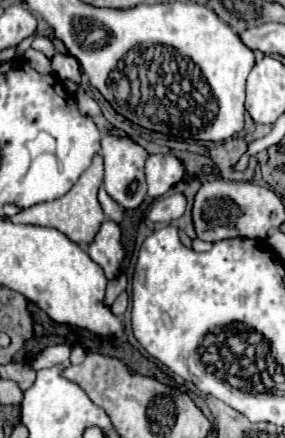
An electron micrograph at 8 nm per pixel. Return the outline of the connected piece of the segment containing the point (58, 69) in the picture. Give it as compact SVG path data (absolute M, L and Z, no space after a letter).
M55 53L53 55L53 73L57 79L73 79L75 83L81 85L81 69L75 57L71 55L63 55L63 53Z

